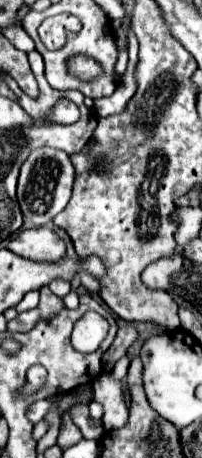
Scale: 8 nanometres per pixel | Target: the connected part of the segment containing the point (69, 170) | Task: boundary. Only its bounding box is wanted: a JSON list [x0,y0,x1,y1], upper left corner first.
[18,147,74,227]

